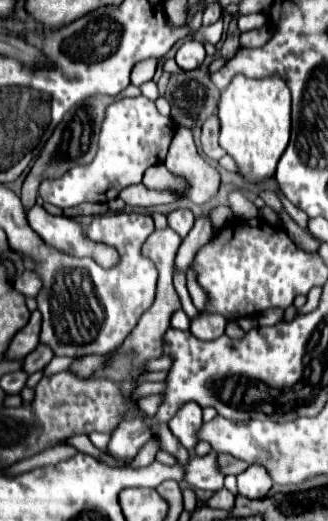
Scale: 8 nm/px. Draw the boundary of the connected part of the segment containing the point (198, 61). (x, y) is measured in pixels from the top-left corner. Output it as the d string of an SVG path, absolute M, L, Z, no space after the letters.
M185 40L175 52L175 62L183 70L195 70L203 64L203 60L205 60L205 48L197 40Z

